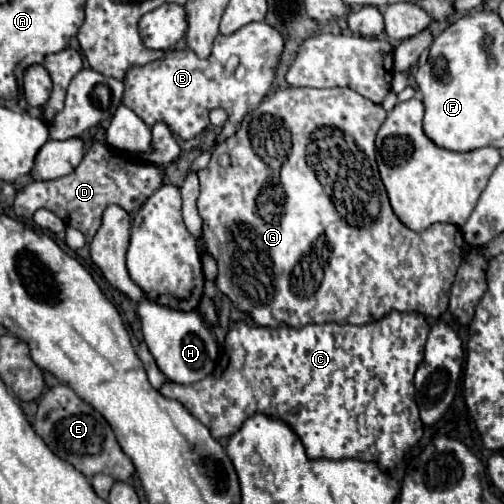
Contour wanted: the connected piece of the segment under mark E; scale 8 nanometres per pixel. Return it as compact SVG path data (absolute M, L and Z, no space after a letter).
M67 384L53 386L41 396L33 428L61 460L69 462L75 470L79 470L87 478L105 470L105 474L109 474L111 478L127 482L135 472L131 458L117 444L111 426Z

